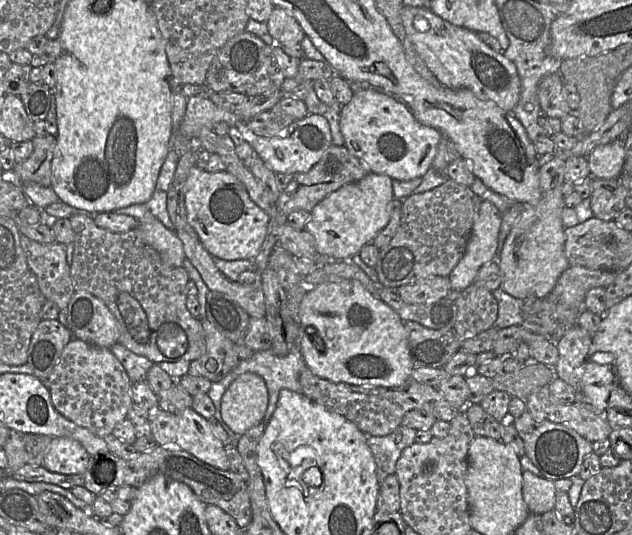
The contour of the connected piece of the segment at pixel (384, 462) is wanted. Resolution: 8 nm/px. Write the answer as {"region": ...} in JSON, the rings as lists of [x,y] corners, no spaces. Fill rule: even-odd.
{"region":[[[401,425],[389,435],[367,437],[367,444],[375,460],[379,485],[388,475],[395,474],[396,463],[403,450],[415,443],[416,432],[413,428]]]}

